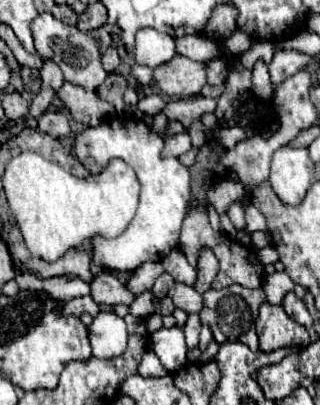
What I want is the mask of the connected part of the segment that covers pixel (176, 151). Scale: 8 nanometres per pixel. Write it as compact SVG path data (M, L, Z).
M178 133L178 135L166 137L164 143L166 143L166 145L164 145L164 153L170 155L170 157L180 157L182 153L186 153L186 151L192 147L188 133Z

